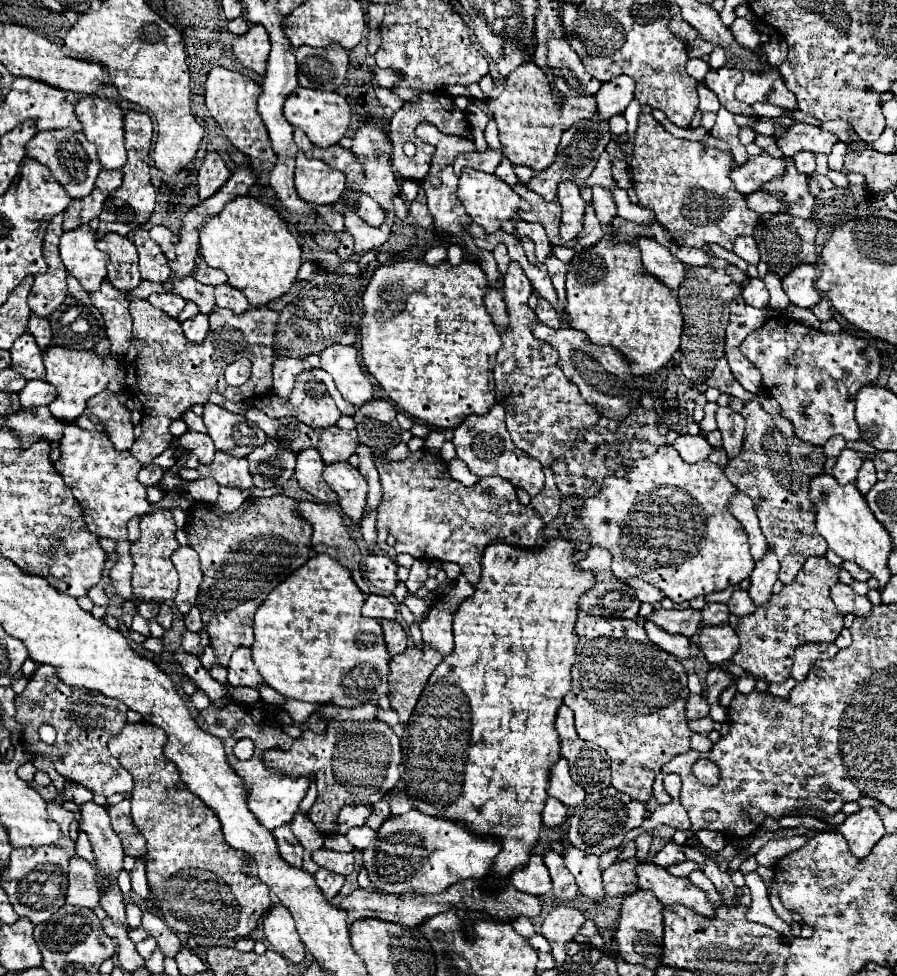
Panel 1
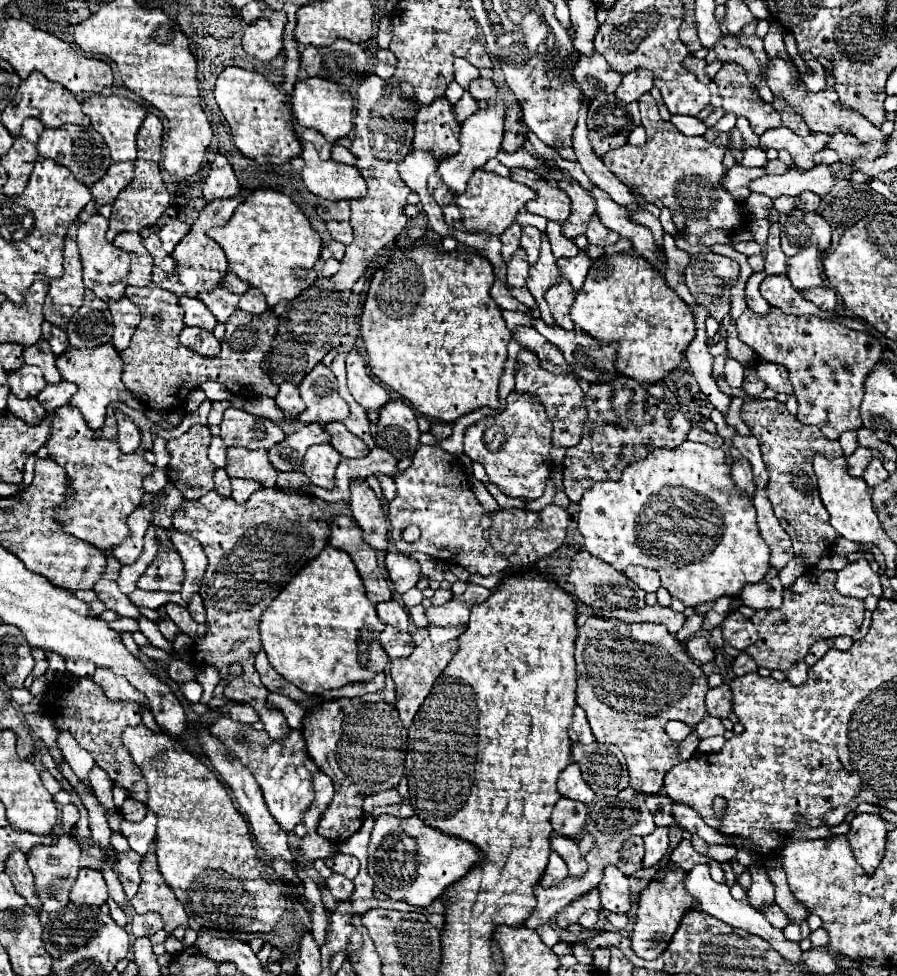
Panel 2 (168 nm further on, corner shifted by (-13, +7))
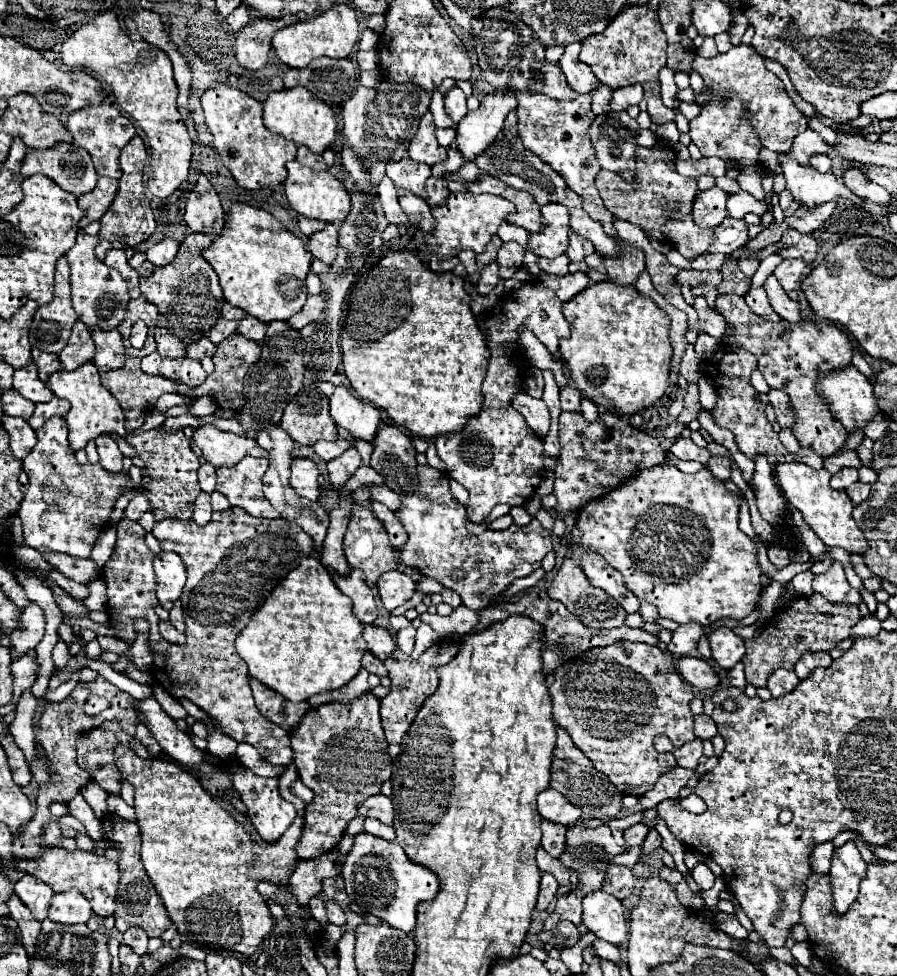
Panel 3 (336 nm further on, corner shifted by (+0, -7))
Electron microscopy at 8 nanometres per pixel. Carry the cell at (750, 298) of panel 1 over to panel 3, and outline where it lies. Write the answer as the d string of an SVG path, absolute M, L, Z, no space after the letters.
M751 287L751 291L745 295L745 301L749 305L749 309L759 315L765 321L781 321L779 315L775 315L775 311L771 311L771 305L767 301L767 295L763 291L763 287Z

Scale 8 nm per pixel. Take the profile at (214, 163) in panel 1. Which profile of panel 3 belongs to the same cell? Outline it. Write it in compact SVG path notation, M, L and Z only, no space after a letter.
M199 175L195 189L189 193L183 221L195 233L219 235L223 231L225 215L219 203L219 195L205 175Z

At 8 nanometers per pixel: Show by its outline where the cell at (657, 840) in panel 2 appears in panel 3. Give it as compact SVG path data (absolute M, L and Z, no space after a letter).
M651 829L649 835L647 835L647 839L643 841L643 855L651 853L651 851L655 851L659 847L661 847L661 837L659 837L659 833L655 829Z

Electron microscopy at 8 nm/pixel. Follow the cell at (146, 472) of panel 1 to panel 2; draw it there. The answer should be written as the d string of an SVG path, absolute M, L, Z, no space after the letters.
M156 469L154 473L150 473L148 477L144 477L144 491L148 493L158 493L168 485L168 473L166 469Z

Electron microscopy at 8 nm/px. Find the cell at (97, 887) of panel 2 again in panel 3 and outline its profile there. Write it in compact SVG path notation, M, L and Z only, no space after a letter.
M75 889L65 891L65 893L57 893L51 899L49 919L55 923L63 923L63 925L87 923L91 915L93 915L93 911L91 911L89 901L83 899L83 895Z

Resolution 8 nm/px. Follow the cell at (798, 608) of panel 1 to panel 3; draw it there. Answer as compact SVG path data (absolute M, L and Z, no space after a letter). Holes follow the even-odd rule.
M821 595L813 597L797 597L791 607L781 609L775 613L775 617L763 627L763 631L745 641L745 655L743 655L743 665L745 665L745 677L747 683L755 687L765 687L767 679L773 671L777 669L793 669L795 663L803 653L809 651L831 651L837 643L847 639L851 635L851 627L861 619L859 609L853 605L853 611L847 611L847 605L835 605L831 603L827 607L827 601ZM817 601L817 603L815 603ZM819 611L831 611L819 613Z

